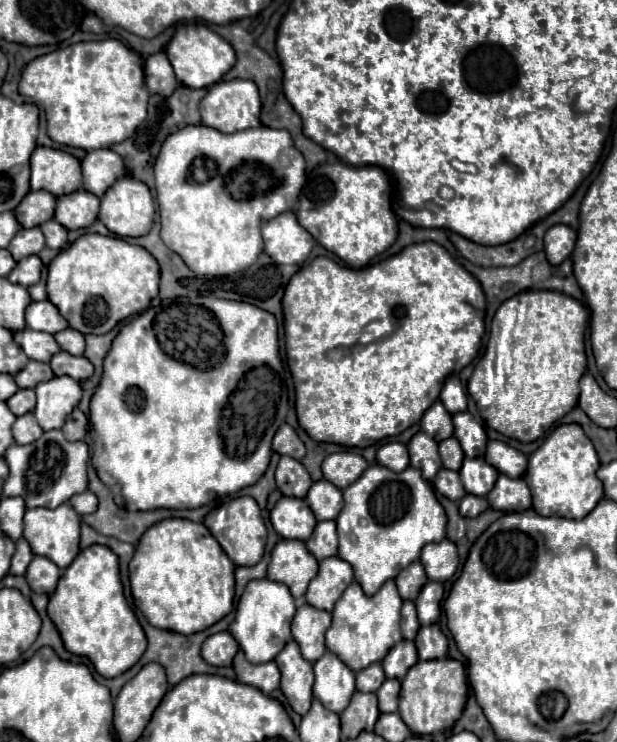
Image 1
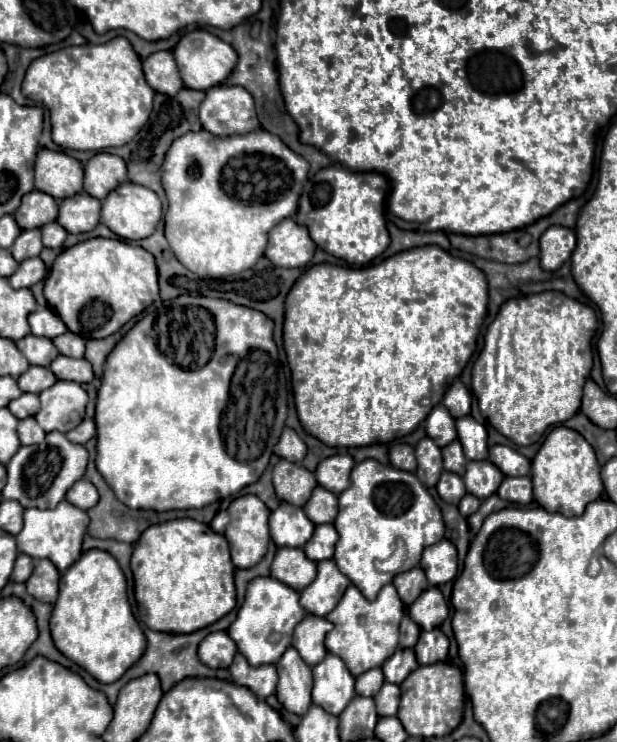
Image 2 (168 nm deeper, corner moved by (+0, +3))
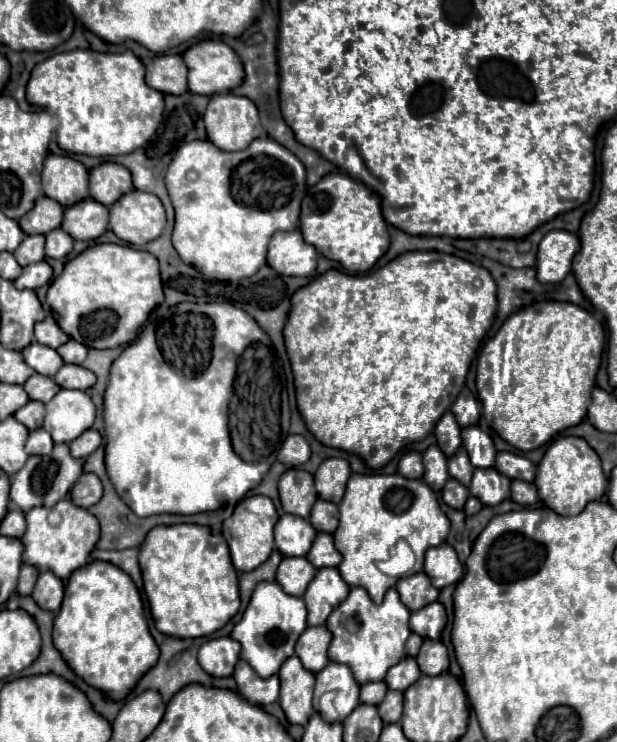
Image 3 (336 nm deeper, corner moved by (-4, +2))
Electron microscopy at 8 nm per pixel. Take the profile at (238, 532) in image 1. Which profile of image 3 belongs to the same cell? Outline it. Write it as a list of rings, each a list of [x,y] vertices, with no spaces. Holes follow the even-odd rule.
[[[253,495],[243,499],[233,515],[223,521],[223,537],[231,549],[231,559],[237,571],[253,571],[261,563],[265,563],[273,551],[273,527],[277,523],[279,515],[275,511],[275,505],[265,495]]]

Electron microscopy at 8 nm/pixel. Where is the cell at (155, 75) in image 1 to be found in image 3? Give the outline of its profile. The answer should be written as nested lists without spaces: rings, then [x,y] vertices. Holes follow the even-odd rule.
[[[155,55],[147,63],[145,81],[149,87],[161,93],[171,93],[171,95],[185,93],[187,91],[187,67],[181,55]]]

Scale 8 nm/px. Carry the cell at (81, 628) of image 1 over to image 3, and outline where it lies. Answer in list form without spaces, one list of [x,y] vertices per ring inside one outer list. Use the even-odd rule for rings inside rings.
[[[91,561],[89,565],[77,569],[69,577],[63,605],[55,615],[53,643],[63,655],[65,663],[73,669],[73,673],[81,677],[87,685],[105,693],[109,701],[125,699],[135,689],[137,681],[157,663],[157,657],[159,657],[159,649],[149,633],[145,615],[143,615],[143,603],[137,587],[133,585],[131,577],[125,571],[105,561]]]

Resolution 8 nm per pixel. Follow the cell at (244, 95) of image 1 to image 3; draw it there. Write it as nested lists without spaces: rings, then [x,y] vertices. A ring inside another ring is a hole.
[[[233,93],[213,95],[203,119],[209,141],[221,151],[241,151],[263,133],[255,103]]]

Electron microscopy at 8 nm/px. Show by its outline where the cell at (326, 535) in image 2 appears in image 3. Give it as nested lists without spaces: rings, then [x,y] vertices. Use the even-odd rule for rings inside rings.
[[[319,533],[311,551],[307,553],[307,561],[315,567],[315,569],[323,569],[323,567],[337,567],[341,563],[341,555],[333,545],[333,537],[329,533]]]

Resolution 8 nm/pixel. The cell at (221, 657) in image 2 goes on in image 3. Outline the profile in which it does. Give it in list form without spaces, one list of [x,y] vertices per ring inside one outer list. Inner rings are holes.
[[[219,637],[203,643],[197,659],[203,671],[207,671],[211,677],[231,677],[239,659],[239,651],[241,647],[237,641],[231,637]]]

